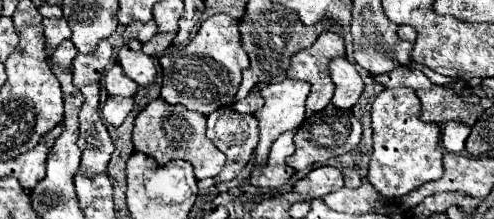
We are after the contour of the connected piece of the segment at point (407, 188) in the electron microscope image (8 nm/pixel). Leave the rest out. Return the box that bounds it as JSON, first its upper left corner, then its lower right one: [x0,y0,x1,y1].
[368,89,446,197]

